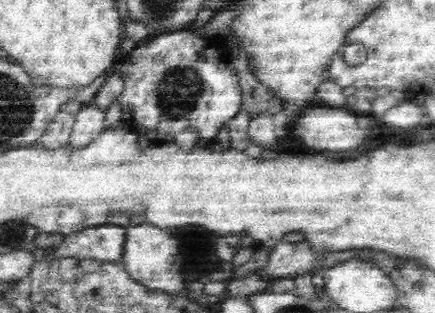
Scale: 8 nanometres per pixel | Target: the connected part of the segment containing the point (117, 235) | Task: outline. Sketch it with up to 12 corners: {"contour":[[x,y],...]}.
{"contour":[[94,225],[64,235],[60,254],[117,262],[125,228]]}

